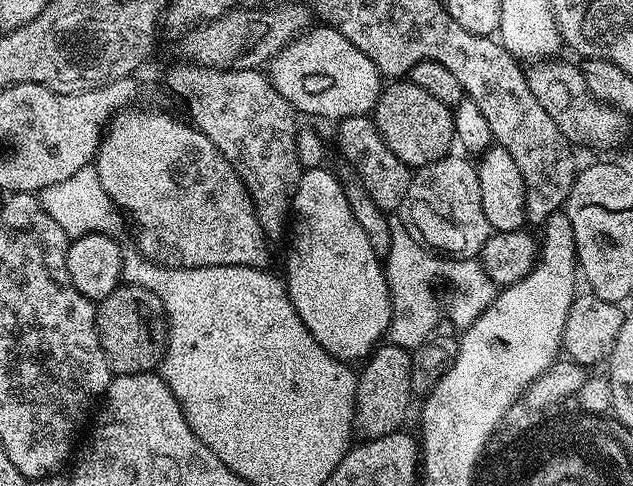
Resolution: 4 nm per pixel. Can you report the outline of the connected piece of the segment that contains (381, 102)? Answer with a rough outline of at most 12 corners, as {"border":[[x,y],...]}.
{"border":[[409,81],[387,82],[372,118],[411,169],[445,159],[454,112]]}

